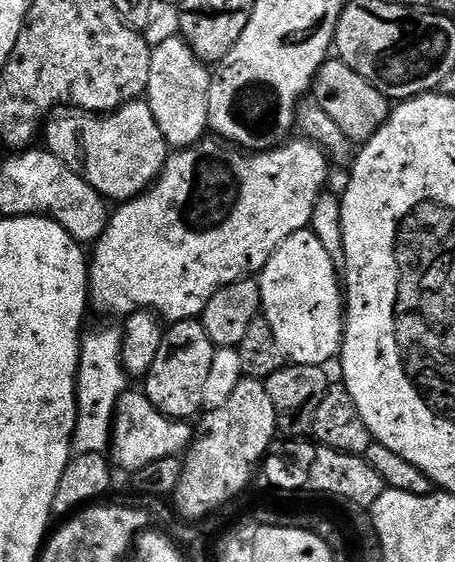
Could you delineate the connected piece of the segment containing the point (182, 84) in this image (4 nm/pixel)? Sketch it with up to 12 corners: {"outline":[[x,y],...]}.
{"outline":[[176,36],[151,51],[146,101],[168,147],[209,130],[213,74]]}

